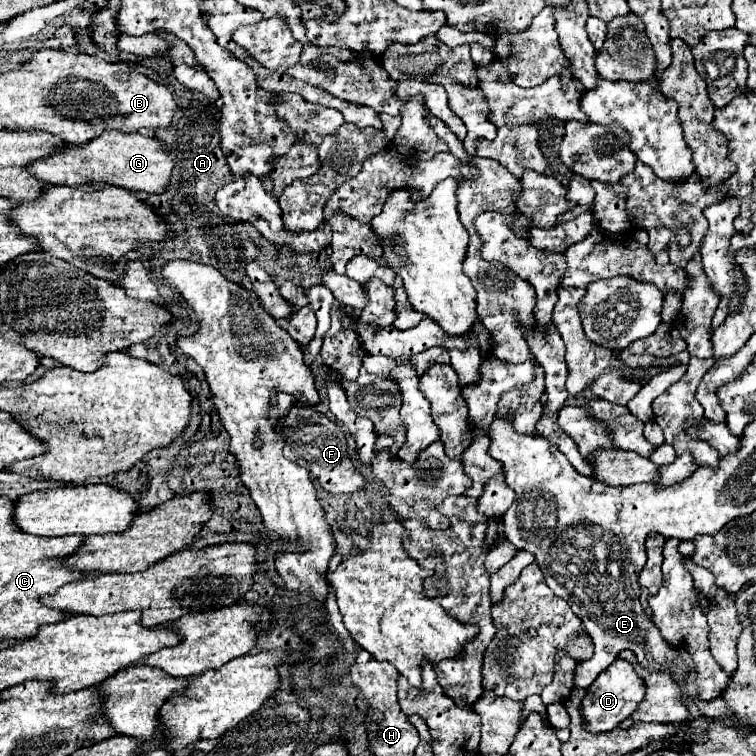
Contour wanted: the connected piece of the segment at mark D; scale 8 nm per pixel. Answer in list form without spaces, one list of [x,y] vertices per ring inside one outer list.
[[[613,661],[605,671],[599,673],[599,677],[591,683],[587,689],[587,695],[583,699],[583,715],[587,715],[587,727],[591,731],[610,731],[618,727],[621,721],[625,721],[635,710],[635,705],[641,703],[645,697],[643,681],[635,673],[633,665],[627,661]]]

